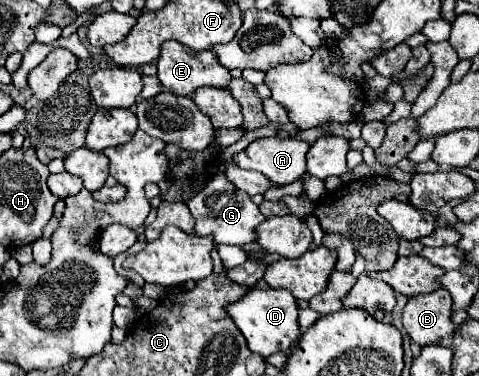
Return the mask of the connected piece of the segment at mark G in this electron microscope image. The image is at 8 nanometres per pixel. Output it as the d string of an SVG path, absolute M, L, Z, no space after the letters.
M224 173L212 177L202 193L188 201L188 209L196 219L196 235L212 235L214 243L226 245L246 245L256 241L256 227L266 219L258 205L240 189L234 189L232 181L226 181Z

